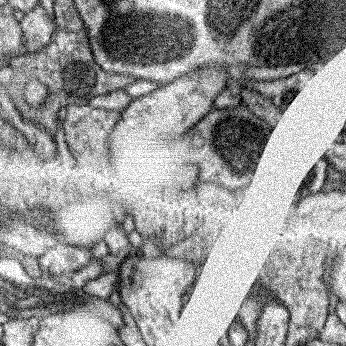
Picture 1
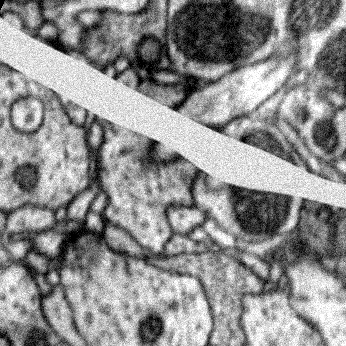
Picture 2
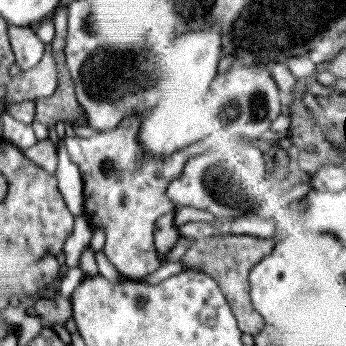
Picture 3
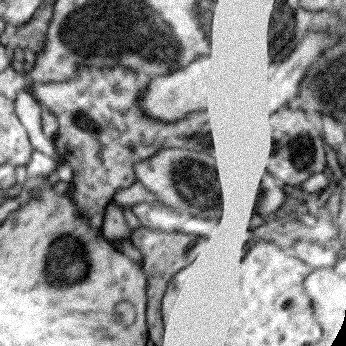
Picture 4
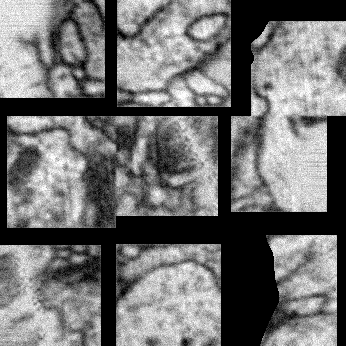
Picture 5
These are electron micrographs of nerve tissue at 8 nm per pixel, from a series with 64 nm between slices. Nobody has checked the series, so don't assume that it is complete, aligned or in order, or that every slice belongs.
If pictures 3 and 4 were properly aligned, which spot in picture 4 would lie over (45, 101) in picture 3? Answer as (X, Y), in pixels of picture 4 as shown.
(13, 31)

